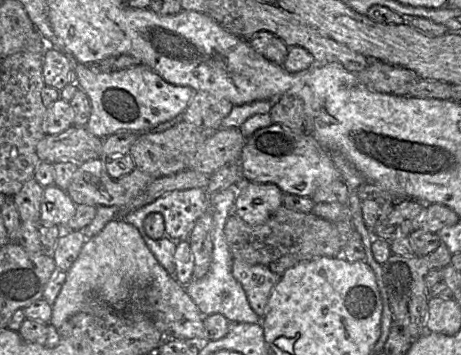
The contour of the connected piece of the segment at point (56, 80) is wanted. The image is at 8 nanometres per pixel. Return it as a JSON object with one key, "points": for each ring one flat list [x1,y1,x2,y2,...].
{"points":[[47,48,43,55,42,74,46,86,61,91,69,82,76,83,74,62,57,48]]}

